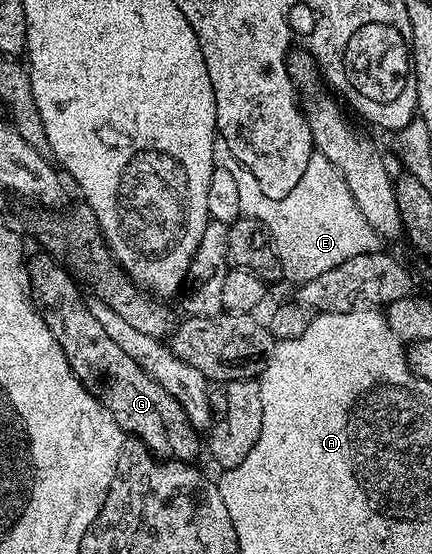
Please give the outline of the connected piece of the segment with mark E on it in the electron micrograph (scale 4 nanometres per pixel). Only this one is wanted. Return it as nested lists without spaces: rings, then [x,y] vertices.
[[[220,136],[214,138],[214,163],[224,171],[229,171],[232,179],[236,179],[236,191],[240,195],[240,211],[242,216],[256,219],[270,233],[270,239],[274,242],[274,250],[278,256],[278,262],[282,268],[282,276],[288,282],[301,283],[308,279],[316,279],[316,275],[324,275],[324,271],[332,271],[332,267],[340,267],[344,259],[352,259],[352,255],[364,255],[365,253],[377,253],[383,248],[383,238],[370,226],[368,219],[360,213],[360,207],[356,207],[356,199],[352,199],[352,191],[348,191],[348,183],[344,183],[344,175],[328,160],[323,153],[314,152],[308,159],[308,168],[304,171],[300,183],[288,191],[280,199],[266,197],[264,191],[260,191],[260,183],[252,175],[252,171],[244,168],[239,161],[228,151],[228,143]]]

